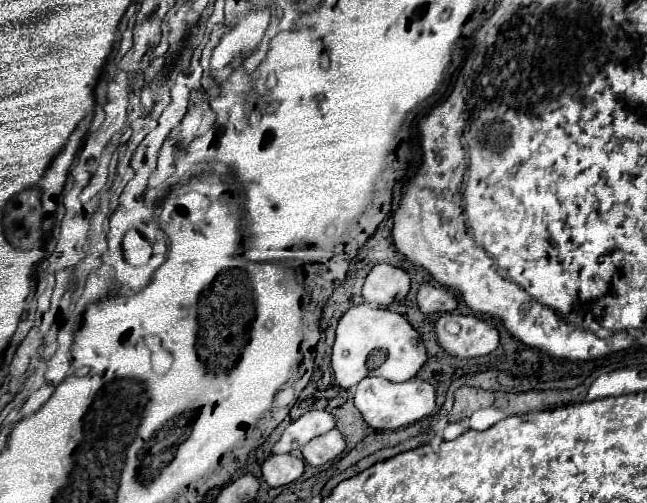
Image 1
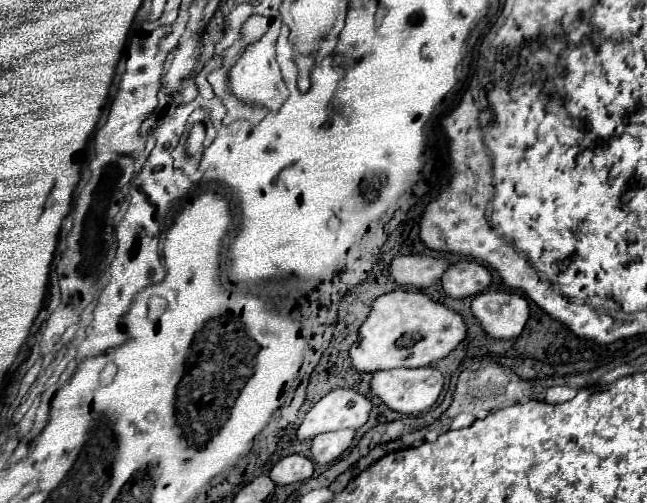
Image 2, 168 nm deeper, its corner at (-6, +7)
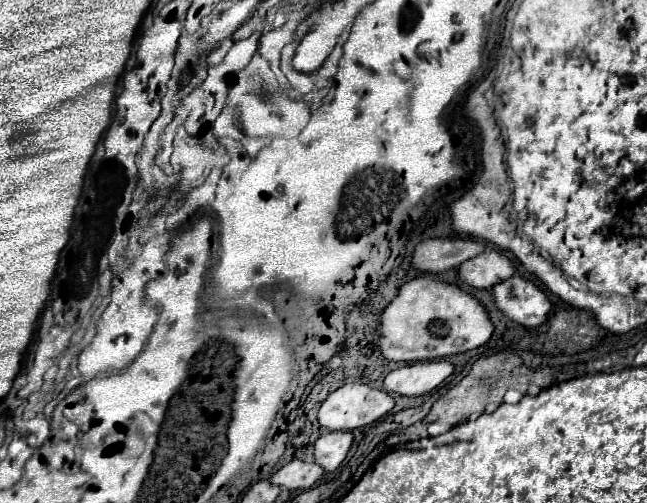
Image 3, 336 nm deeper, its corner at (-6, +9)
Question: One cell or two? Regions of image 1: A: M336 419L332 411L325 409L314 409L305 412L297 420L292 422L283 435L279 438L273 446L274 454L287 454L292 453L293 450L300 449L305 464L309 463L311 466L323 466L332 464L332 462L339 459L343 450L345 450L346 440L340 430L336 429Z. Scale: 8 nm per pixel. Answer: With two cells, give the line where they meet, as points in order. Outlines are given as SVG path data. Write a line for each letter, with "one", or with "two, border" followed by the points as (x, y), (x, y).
A: two, border (335, 429), (312, 437), (300, 449)

